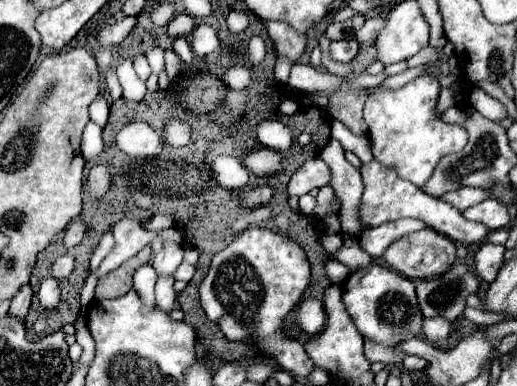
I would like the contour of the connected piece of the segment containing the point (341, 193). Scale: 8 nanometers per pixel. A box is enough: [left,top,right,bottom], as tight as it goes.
[319,139,365,234]

